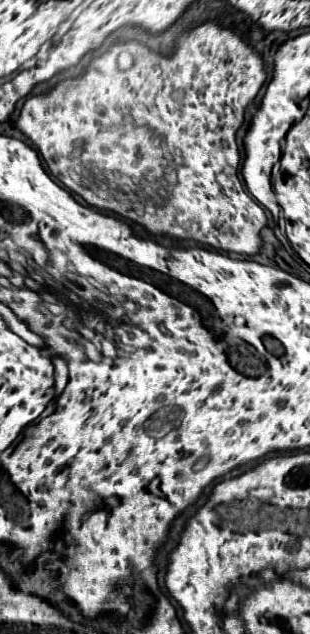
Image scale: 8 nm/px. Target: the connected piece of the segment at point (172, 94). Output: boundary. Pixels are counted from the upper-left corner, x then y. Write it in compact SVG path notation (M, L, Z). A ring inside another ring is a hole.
M210 21L210 23L204 23L204 25L200 25L200 27L198 27L198 29L194 29L194 31L190 31L190 33L188 33L188 35L184 35L184 37L182 37L182 39L180 39L180 43L178 43L178 47L176 47L176 53L174 53L174 57L170 57L170 59L168 59L168 57L158 57L158 53L152 53L152 51L150 51L150 53L148 53L148 49L146 49L146 47L144 47L144 45L142 45L142 43L136 43L136 41L132 41L132 43L116 43L116 45L112 45L112 47L110 47L110 51L108 51L108 53L106 53L106 55L104 55L104 59L102 59L102 61L100 61L100 63L98 63L98 61L94 61L94 63L92 63L92 65L90 65L90 64L89 64L89 65L88 65L88 67L87 67L87 68L86 68L86 69L88 69L88 73L86 73L86 75L84 75L84 79L82 79L82 81L84 81L84 83L82 83L82 89L80 89L80 87L78 87L78 85L76 85L76 81L72 81L72 79L78 79L78 77L76 77L76 78L70 78L70 79L66 79L66 80L63 80L63 81L61 81L61 82L59 82L59 83L58 83L58 84L57 84L57 85L56 85L56 86L55 86L55 87L54 87L54 88L53 88L53 89L52 89L52 90L51 90L51 91L50 91L50 93L48 93L48 95L38 95L38 97L28 97L28 99L26 99L26 103L24 103L24 107L22 107L22 111L20 111L20 117L18 117L18 121L16 121L16 125L18 125L18 129L20 129L20 131L22 131L22 133L24 133L24 135L26 135L26 137L28 137L28 139L30 139L30 141L32 141L32 143L34 143L34 145L36 145L36 147L38 147L38 151L40 151L40 153L42 153L42 157L44 157L44 161L46 161L46 165L48 165L48 169L50 169L50 173L52 173L52 175L54 175L54 177L56 177L56 179L58 179L58 181L60 181L60 183L62 183L62 185L64 185L64 187L66 187L66 189L70 189L70 191L72 191L72 193L76 193L76 195L80 195L80 197L82 197L82 199L86 199L86 201L88 201L88 203L90 203L90 205L92 205L92 207L98 207L98 209L110 209L110 211L116 211L116 213L120 213L120 215L122 215L122 217L126 217L126 219L130 219L130 221L134 221L134 223L140 223L140 225L142 225L142 227L146 227L146 229L148 229L148 231L150 231L150 233L152 233L152 235L168 235L168 237L176 237L176 239L192 239L192 241L200 241L200 243L204 243L204 245L210 245L210 247L214 247L214 249L222 249L222 251L228 251L228 253L230 253L230 251L234 251L234 253L244 253L244 255L254 255L254 253L258 253L258 251L260 251L260 247L262 247L262 241L260 241L260 229L262 229L262 227L264 227L264 225L266 225L266 215L264 215L264 209L262 209L262 207L260 207L260 205L258 205L258 203L256 203L256 201L254 201L254 199L252 199L252 197L250 197L250 195L248 195L248 193L244 193L244 189L242 189L242 183L240 183L240 179L238 179L238 165L240 165L240 151L238 151L238 145L236 145L236 131L238 131L238 127L240 127L240 125L242 125L242 121L244 121L244 109L246 109L246 105L250 105L250 103L252 103L252 99L254 99L254 97L256 97L256 93L258 93L258 91L260 91L260 87L262 87L262 83L264 83L264 81L266 81L266 77L268 77L268 71L266 71L266 67L264 67L264 59L262 59L262 57L260 57L260 53L256 53L256 51L254 51L254 49L252 49L252 47L250 47L250 45L248 45L248 43L246 43L246 41L244 41L244 39L242 39L242 37L238 37L238 35L236 35L236 33L234 33L234 31L230 31L230 29L220 29L220 27L218 27L218 25L216 25L216 23L212 23L212 21ZM176 153L180 153L180 157L182 157L182 163L176 163Z

